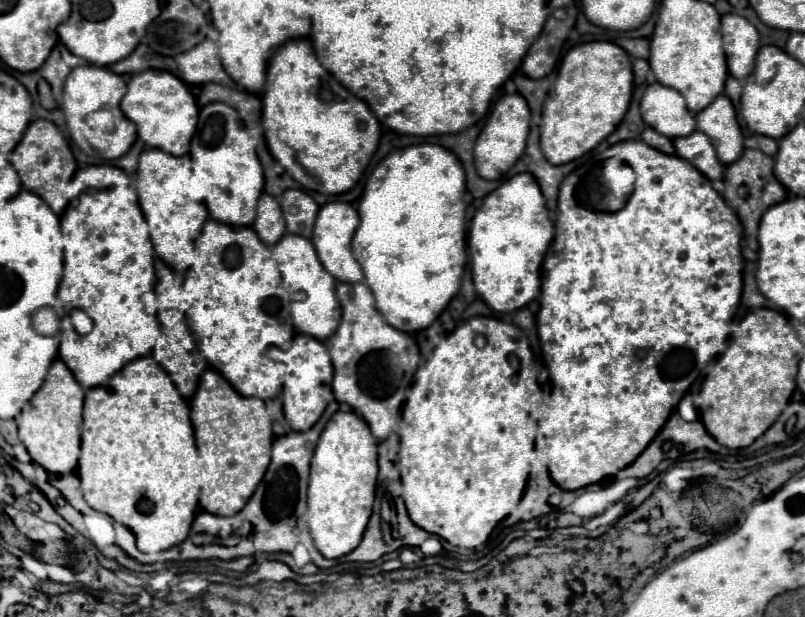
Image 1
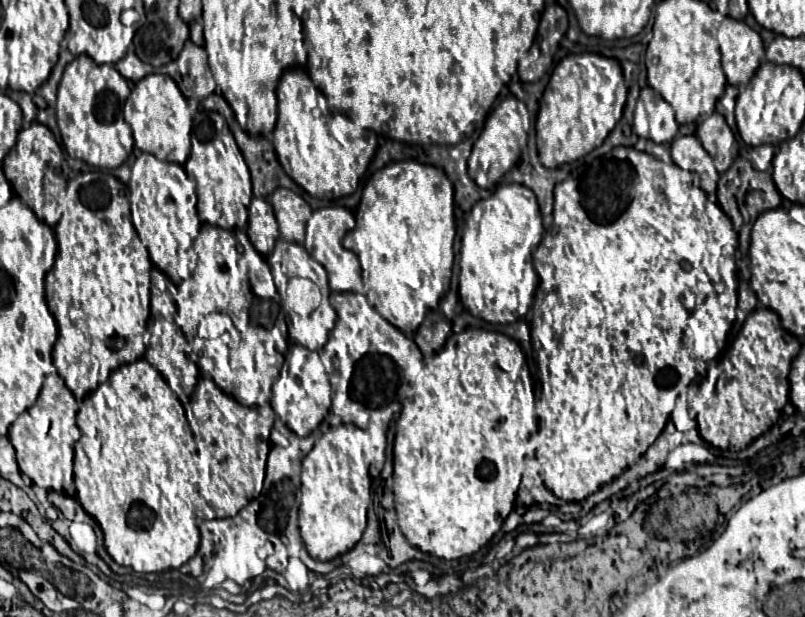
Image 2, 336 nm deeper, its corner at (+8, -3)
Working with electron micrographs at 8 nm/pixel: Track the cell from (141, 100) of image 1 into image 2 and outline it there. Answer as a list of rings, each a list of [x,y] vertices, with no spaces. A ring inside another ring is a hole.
[[[149,74],[143,80],[139,80],[125,106],[123,106],[123,118],[133,130],[135,146],[141,152],[155,154],[157,158],[167,158],[167,162],[179,162],[183,164],[187,160],[187,154],[191,150],[191,112],[187,108],[187,100],[177,88],[177,84],[165,76],[165,74]]]

